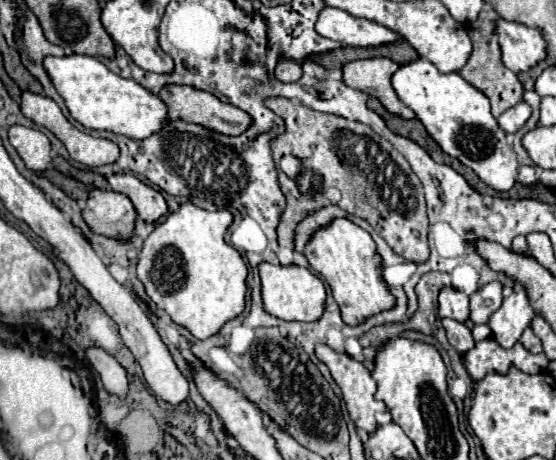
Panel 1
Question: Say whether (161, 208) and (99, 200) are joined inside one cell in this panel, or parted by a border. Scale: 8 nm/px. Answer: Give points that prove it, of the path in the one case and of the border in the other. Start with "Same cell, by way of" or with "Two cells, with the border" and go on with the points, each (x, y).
Two cells, with the border (109, 188), (112, 191), (124, 193), (124, 195), (127, 195), (132, 200), (132, 203), (136, 208), (137, 217)

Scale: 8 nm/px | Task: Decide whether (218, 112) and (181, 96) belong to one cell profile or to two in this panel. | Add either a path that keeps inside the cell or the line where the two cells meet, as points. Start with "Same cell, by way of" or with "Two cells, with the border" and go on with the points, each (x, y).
Same cell, by way of (216, 110)

